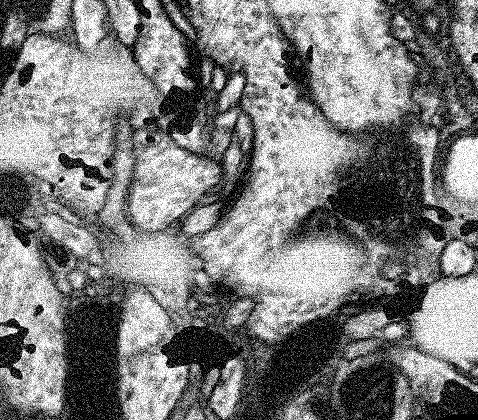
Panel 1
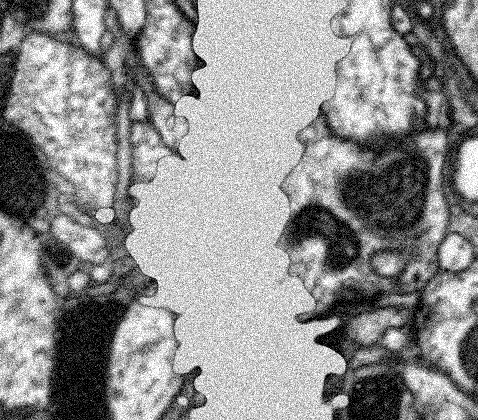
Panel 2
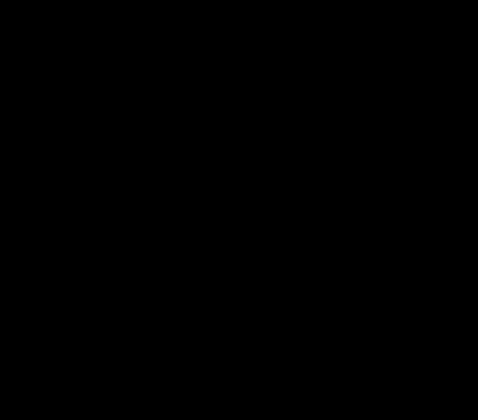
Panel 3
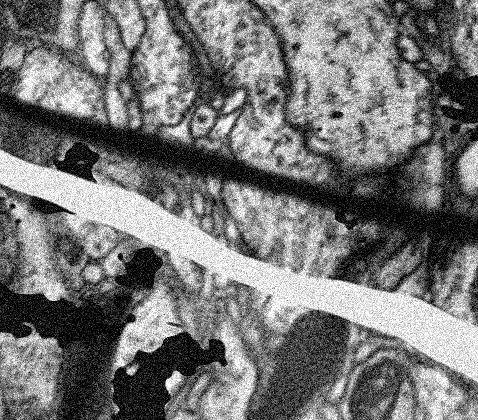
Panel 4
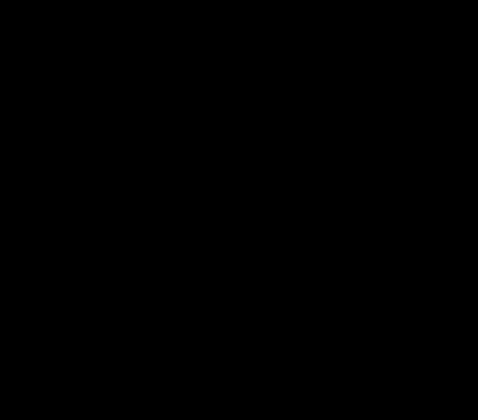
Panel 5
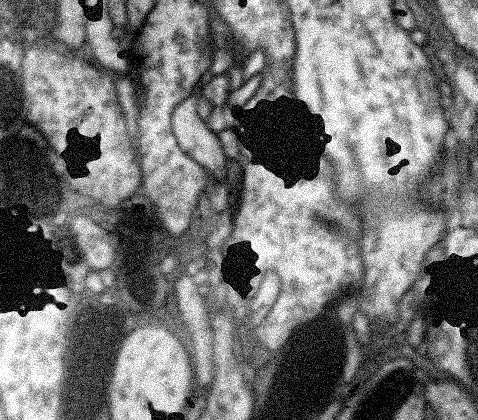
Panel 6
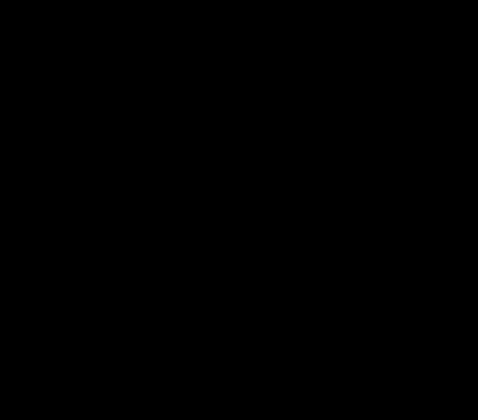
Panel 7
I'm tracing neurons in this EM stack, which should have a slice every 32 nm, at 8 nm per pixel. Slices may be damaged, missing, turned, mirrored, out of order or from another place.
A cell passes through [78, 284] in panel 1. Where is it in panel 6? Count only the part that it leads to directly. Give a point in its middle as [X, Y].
[94, 284]

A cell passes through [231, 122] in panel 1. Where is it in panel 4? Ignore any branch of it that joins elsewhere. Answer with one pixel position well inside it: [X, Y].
[224, 125]

